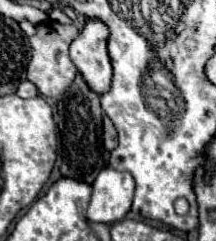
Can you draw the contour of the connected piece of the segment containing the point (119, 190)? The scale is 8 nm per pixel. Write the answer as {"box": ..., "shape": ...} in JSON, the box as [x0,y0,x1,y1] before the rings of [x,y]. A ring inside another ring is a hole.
{"box":[88,168,134,224],"shape":[[[102,168],[92,184],[92,200],[88,206],[88,218],[92,222],[112,224],[122,220],[132,204],[134,178],[130,172],[118,172],[116,168]]]}

